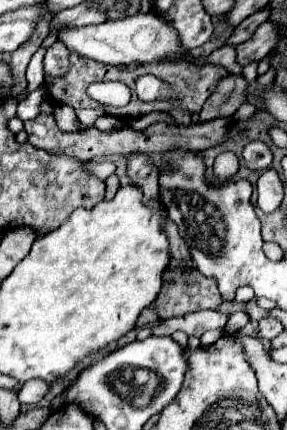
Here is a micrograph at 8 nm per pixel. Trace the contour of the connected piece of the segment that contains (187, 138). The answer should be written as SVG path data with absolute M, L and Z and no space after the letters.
M38 114L34 120L24 122L24 130L28 134L28 142L40 150L46 150L50 154L64 154L70 158L76 158L80 162L94 160L94 158L106 158L114 154L128 156L132 152L168 152L168 150L206 150L216 144L220 144L226 138L228 120L216 118L200 124L188 124L188 126L172 126L166 122L156 122L148 126L146 130L134 130L134 128L122 128L112 132L100 132L100 130L80 130L80 132L62 132L56 126L56 120L52 114Z

